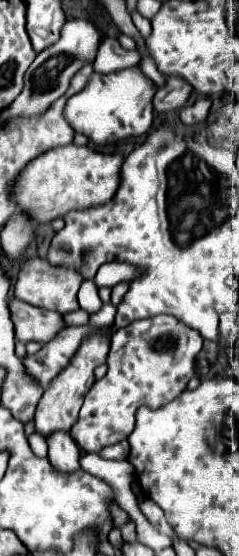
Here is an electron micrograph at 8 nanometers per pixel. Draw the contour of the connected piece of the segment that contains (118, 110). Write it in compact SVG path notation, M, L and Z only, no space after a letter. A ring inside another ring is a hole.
M138 66L116 74L92 74L90 82L68 98L64 116L78 134L88 136L94 144L110 144L128 136L146 134L152 126L152 98L156 86L142 74Z

